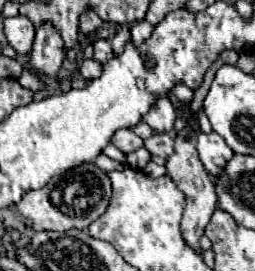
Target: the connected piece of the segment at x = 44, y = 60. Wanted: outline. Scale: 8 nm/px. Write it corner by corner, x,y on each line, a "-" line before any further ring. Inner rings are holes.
44,23
36,31
36,39
34,39
34,45
30,51
30,67
38,75
56,77
62,61
64,61
62,37
56,33
56,29
52,25

